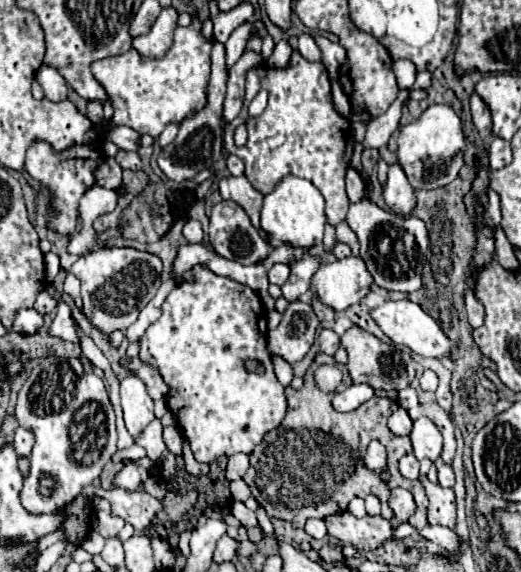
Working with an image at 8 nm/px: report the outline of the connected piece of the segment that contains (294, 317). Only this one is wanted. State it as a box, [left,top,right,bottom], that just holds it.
[268,300,320,364]

